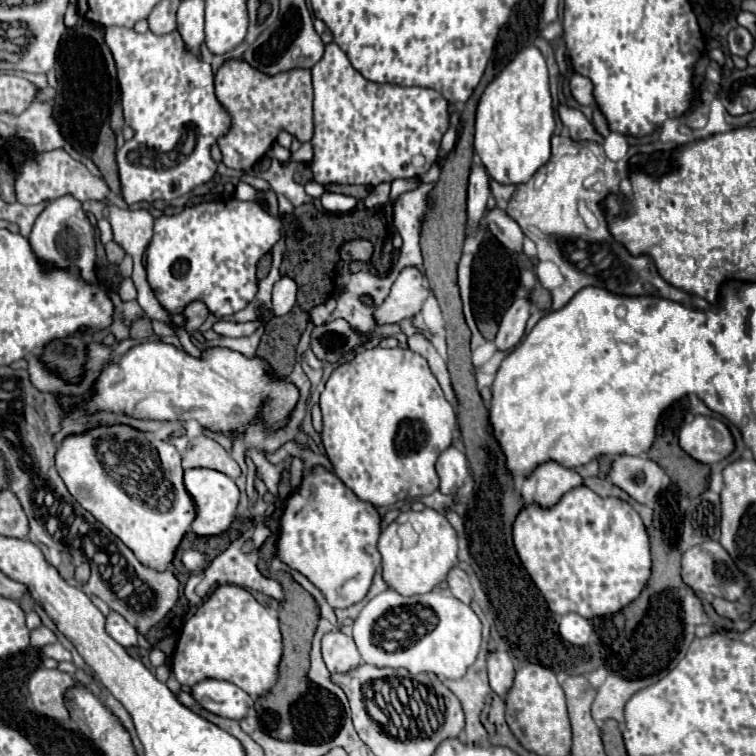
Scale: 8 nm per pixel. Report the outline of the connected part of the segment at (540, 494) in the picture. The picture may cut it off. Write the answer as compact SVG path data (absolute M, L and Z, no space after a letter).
M554 461L538 465L524 481L522 481L522 499L524 507L528 505L540 505L544 509L554 507L564 493L570 489L582 485L584 479L572 471L566 469Z

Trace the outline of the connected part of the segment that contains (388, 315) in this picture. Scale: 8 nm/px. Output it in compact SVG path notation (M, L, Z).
M408 267L394 281L386 301L374 309L374 321L378 325L400 323L402 319L414 317L430 291L422 287L422 273L414 267Z

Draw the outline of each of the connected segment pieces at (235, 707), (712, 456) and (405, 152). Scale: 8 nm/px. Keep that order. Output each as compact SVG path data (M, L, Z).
M204 679L192 687L192 697L200 707L228 719L242 719L250 709L250 695L228 681Z
M698 415L680 429L680 447L692 459L714 465L734 451L734 437L720 419Z
M328 43L324 57L312 67L312 85L314 85L314 137L312 137L312 145L314 145L314 159L312 159L312 173L314 173L314 181L316 183L350 183L350 185L378 185L382 181L392 183L394 179L400 177L420 177L424 175L436 161L438 157L438 149L440 149L440 139L444 135L444 131L448 129L448 101L434 89L428 87L400 87L400 85L390 85L390 83L374 83L364 79L348 61L346 53L336 45L336 43Z

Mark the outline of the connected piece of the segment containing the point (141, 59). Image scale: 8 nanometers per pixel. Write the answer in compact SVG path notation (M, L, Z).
M108 27L106 45L110 47L116 61L126 125L136 131L134 137L126 141L116 153L122 199L128 205L140 201L170 203L172 199L178 199L208 183L216 175L216 163L210 155L210 147L218 143L218 137L224 137L230 131L230 113L222 109L222 103L214 93L212 67L198 55L186 51L188 47L184 45L178 31L168 35L154 35L152 31L136 33L134 29L126 27Z

